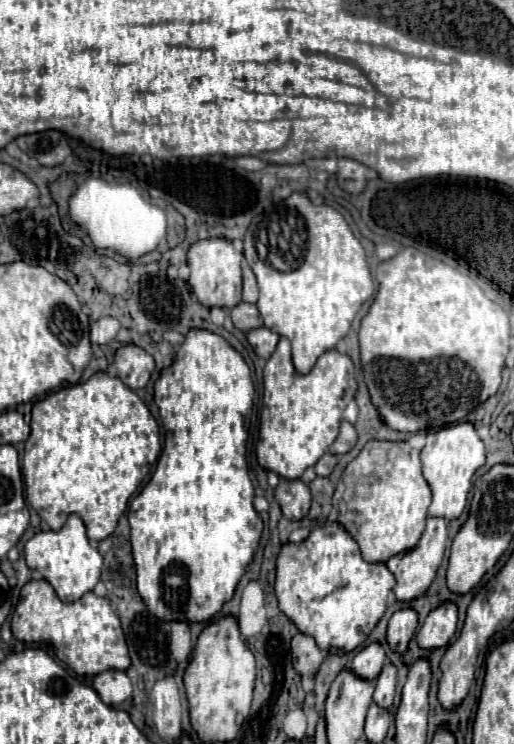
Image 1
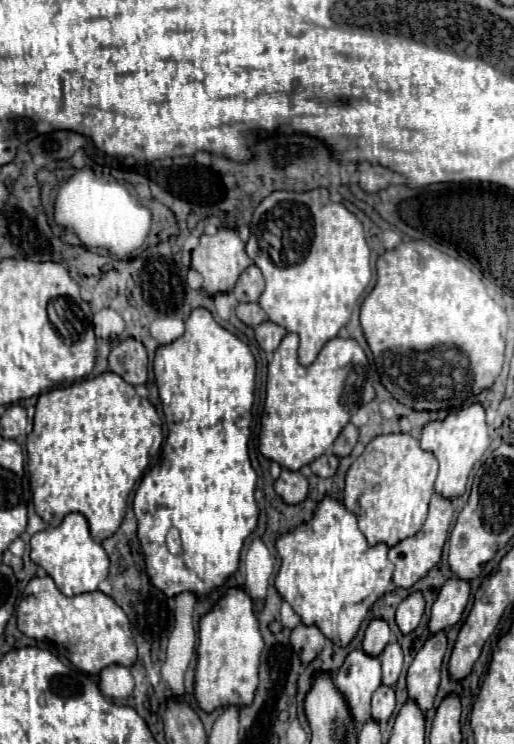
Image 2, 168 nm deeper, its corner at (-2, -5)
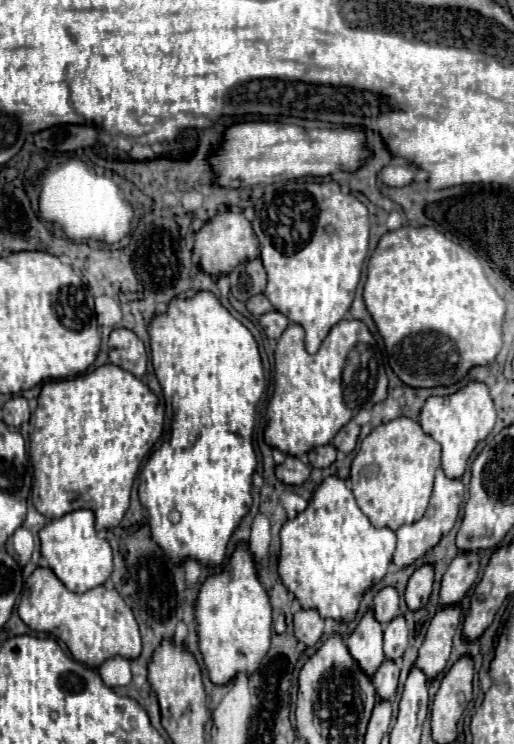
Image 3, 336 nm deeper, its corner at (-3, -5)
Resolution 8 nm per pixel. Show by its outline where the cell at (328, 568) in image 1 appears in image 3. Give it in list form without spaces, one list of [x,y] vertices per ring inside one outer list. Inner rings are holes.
[[[328,476],[316,488],[306,510],[284,522],[284,526],[280,530],[278,574],[284,582],[284,586],[290,592],[294,592],[294,596],[300,600],[302,608],[316,608],[322,618],[352,620],[358,612],[358,604],[362,600],[362,594],[374,582],[380,582],[386,576],[388,566],[392,562],[394,548],[396,548],[394,530],[374,528],[370,524],[370,520],[358,508],[354,494],[348,488],[346,480],[342,480],[338,476]]]

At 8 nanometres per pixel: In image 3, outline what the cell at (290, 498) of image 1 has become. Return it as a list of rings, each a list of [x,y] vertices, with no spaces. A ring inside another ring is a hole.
[[[286,456],[286,460],[282,464],[276,466],[276,476],[280,482],[288,484],[288,486],[298,486],[304,480],[308,480],[310,476],[310,466],[304,464],[298,456]]]

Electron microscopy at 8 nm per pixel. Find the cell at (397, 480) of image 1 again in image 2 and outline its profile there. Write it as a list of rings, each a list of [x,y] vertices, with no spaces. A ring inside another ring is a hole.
[[[387,434],[373,438],[363,454],[351,464],[343,490],[343,506],[357,516],[359,530],[369,546],[387,544],[393,548],[399,540],[415,536],[427,518],[437,478],[437,460],[421,450],[419,440],[409,434]]]

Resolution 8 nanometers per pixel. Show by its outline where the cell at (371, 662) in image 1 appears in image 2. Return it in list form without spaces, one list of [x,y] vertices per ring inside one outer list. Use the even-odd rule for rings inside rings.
[[[373,620],[367,630],[365,630],[365,638],[363,638],[363,652],[367,652],[367,656],[381,656],[383,648],[391,642],[391,632],[385,620]]]

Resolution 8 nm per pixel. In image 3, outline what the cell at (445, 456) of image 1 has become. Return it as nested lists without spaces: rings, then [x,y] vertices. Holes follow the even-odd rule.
[[[468,382],[450,396],[430,396],[420,412],[420,426],[442,446],[442,468],[450,478],[462,478],[470,454],[492,432],[496,408],[484,382]]]

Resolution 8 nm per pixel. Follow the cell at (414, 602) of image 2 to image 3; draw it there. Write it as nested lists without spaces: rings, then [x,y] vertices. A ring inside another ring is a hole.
[[[422,564],[408,580],[406,586],[406,604],[410,610],[418,610],[428,602],[432,594],[432,584],[434,584],[434,566],[432,564]]]

